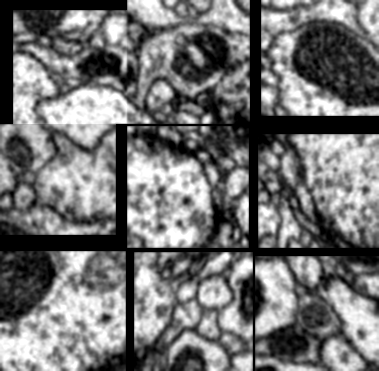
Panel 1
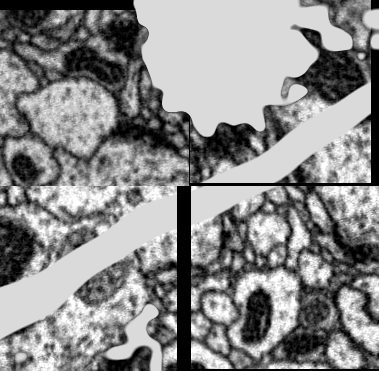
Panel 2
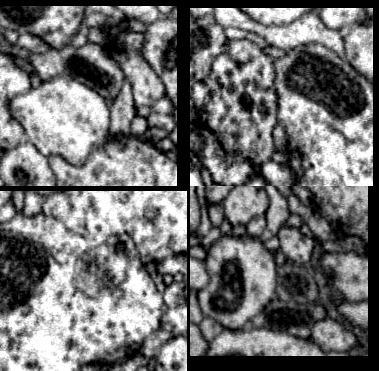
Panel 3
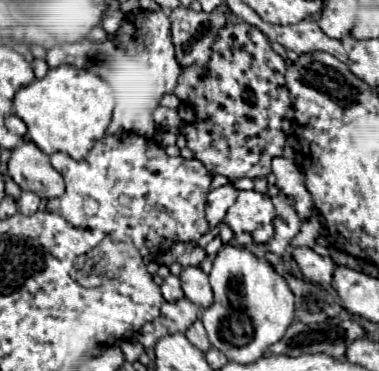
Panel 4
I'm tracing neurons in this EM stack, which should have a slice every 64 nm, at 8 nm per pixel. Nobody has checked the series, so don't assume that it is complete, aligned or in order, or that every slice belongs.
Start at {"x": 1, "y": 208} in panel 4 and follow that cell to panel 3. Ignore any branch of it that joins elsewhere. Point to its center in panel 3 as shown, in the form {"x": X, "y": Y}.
{"x": 5, "y": 213}

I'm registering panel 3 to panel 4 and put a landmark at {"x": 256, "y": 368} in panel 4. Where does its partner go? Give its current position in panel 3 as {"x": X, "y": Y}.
{"x": 243, "y": 337}

